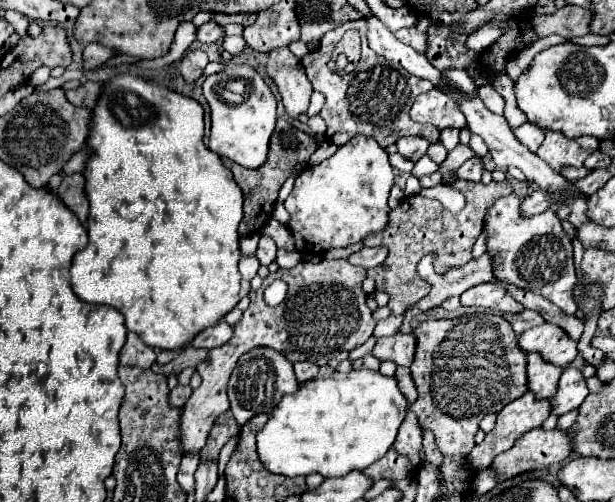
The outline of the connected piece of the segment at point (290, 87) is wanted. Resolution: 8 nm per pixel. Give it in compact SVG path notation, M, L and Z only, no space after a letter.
M281 47L269 53L265 71L271 77L271 81L277 85L285 111L291 117L305 113L309 107L309 97L313 93L313 87L303 71L301 61L287 47Z

